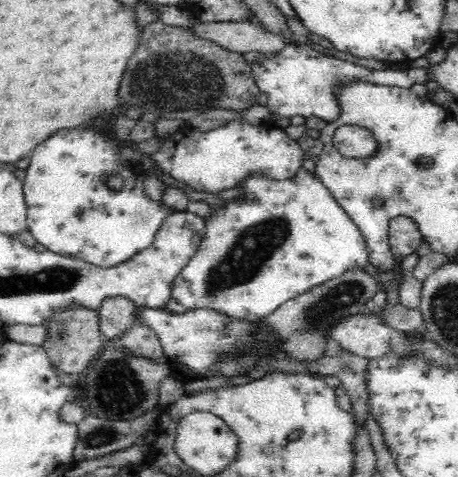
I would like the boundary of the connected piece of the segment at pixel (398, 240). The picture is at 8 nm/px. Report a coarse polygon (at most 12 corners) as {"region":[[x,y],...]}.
{"region":[[397,216],[389,223],[394,261],[418,251],[424,241],[417,222]]}

